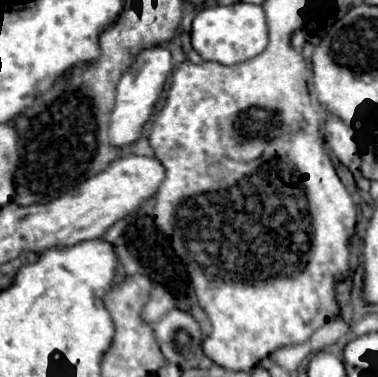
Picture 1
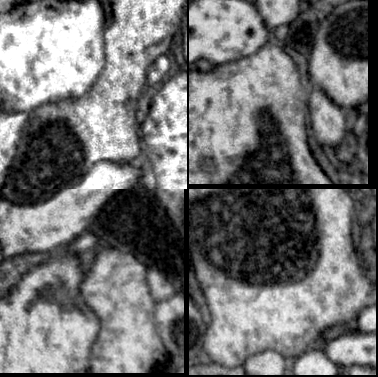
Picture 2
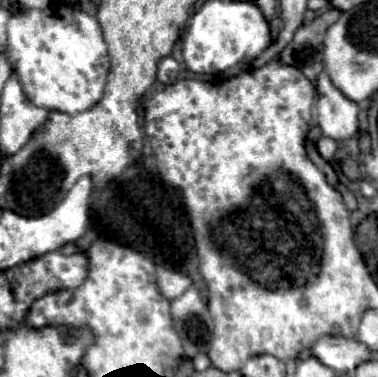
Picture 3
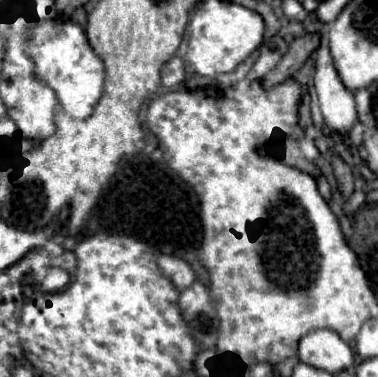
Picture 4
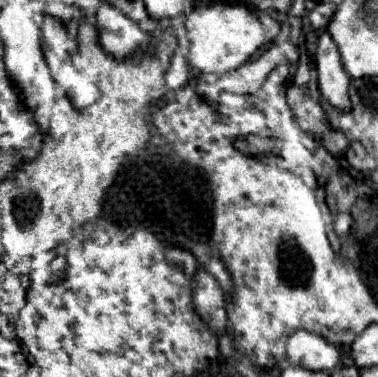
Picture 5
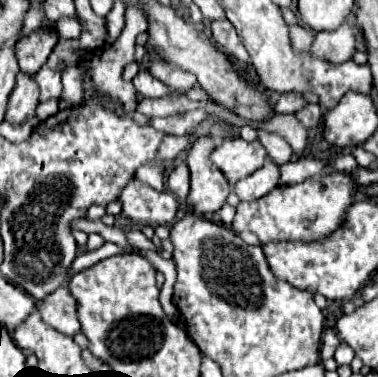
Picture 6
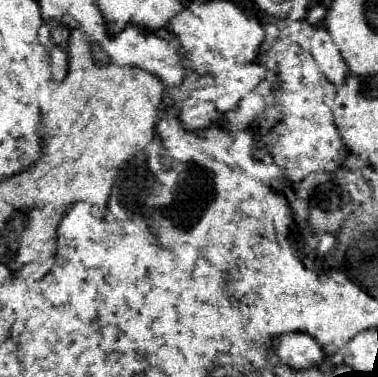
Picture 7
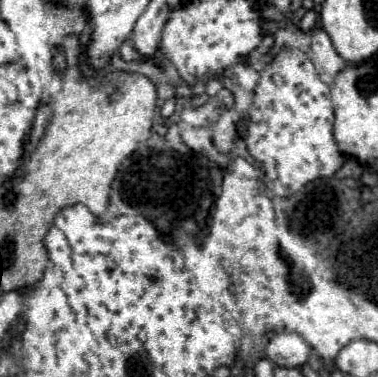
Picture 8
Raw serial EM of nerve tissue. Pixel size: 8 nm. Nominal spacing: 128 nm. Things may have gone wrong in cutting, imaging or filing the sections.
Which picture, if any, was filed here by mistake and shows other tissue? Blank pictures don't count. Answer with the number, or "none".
6

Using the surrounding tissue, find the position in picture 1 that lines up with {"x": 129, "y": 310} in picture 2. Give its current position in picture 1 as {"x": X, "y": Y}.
{"x": 135, "y": 315}

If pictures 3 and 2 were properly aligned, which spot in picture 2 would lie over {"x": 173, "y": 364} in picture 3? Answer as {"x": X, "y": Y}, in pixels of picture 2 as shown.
{"x": 167, "y": 359}

